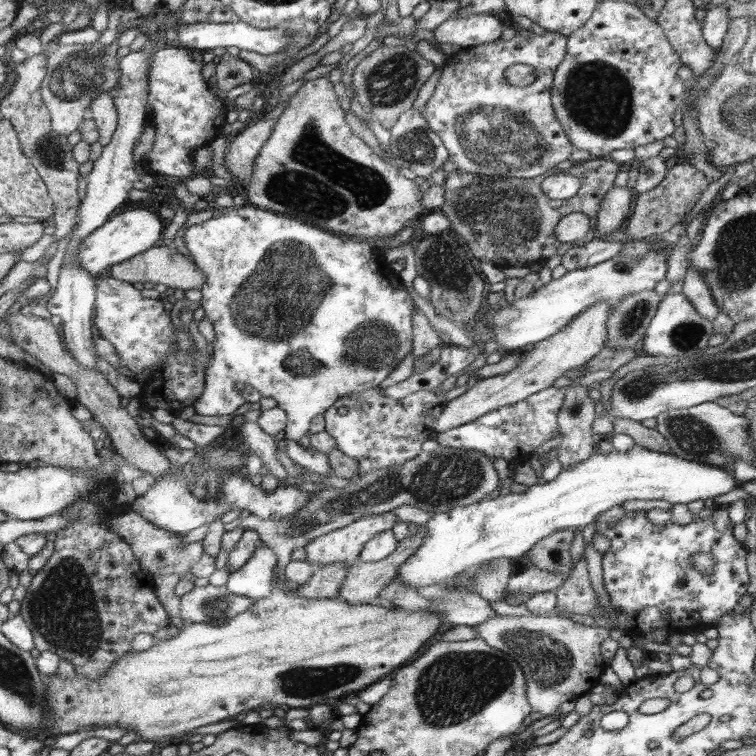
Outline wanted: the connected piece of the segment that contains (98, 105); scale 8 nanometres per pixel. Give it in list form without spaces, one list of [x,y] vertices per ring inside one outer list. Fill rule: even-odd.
[[[104,92],[96,97],[90,107],[86,109],[84,119],[94,120],[99,133],[99,142],[102,146],[108,145],[113,138],[117,127],[117,112],[114,106],[114,97],[111,92]]]

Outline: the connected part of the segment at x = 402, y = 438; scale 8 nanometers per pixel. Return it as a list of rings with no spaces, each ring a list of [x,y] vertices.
[[[372,386],[363,392],[350,392],[347,396],[336,400],[336,403],[324,412],[325,431],[336,440],[336,447],[340,451],[359,461],[359,476],[369,474],[372,470],[399,466],[422,453],[422,443],[435,431],[436,421],[443,414],[444,408],[447,408],[446,395],[444,390],[438,392],[438,388],[434,388],[420,390],[404,399],[395,400],[385,396],[380,386]]]

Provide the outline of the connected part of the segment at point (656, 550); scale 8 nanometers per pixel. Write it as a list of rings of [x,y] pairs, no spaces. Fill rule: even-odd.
[[[622,505],[603,512],[596,521],[595,530],[610,540],[610,548],[602,554],[603,582],[616,616],[610,618],[598,601],[596,603],[599,604],[599,616],[596,619],[565,611],[558,616],[571,618],[584,625],[598,625],[608,628],[609,631],[623,629],[634,636],[654,632],[658,628],[666,629],[669,634],[701,631],[721,617],[735,611],[739,608],[740,598],[747,594],[748,580],[750,580],[746,570],[748,549],[734,537],[732,533],[734,524],[728,517],[728,509],[722,506],[713,508],[714,513],[706,520],[694,519],[687,525],[672,521],[665,525],[654,525],[646,517],[646,511],[627,511]],[[696,552],[706,552],[714,556],[714,571],[710,576],[700,573],[692,565],[692,554]]]

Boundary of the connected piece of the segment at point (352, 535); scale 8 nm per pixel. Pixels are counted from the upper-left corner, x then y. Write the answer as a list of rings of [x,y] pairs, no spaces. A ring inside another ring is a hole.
[[[392,511],[364,516],[356,522],[308,542],[302,549],[306,551],[306,561],[312,565],[346,563],[350,568],[359,562],[368,540],[392,529],[398,521],[398,517]]]

